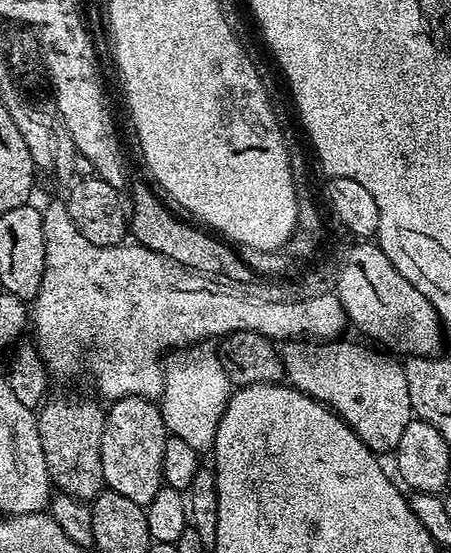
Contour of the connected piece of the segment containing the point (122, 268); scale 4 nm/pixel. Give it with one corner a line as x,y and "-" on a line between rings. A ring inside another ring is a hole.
67,202
52,203
42,211
42,237
46,241
46,265
42,273
42,285
38,289
36,298
30,303
30,331
33,331
36,350
40,352
40,356
44,358
44,364
47,365
49,372
53,376
56,375
72,375
79,369
80,363
96,378
96,387
102,394
108,398
108,401
124,399
127,395
140,395
144,399
155,400
159,396
160,391
164,387
164,364
162,357
169,353
183,349
189,345
200,345
211,335
215,337
223,337
232,335
235,331
257,331
259,335
265,335
273,341
300,341
305,337
311,337
316,341
332,341
340,335
346,328
346,316
344,307
340,304
340,300
335,294
322,297
313,297
309,300
294,301
293,303
275,303
263,297
251,299
248,295
239,295
236,291
223,291
220,287
212,287
213,280
203,275
197,275
195,271
187,271
184,267
179,267
174,261
170,261
166,257
162,257
158,253
154,253
150,249
139,245
121,245
118,247
99,247
93,245
92,242
86,241
86,237
82,237
82,233
78,233
78,229
74,225
74,221
70,221
70,213
68,212

